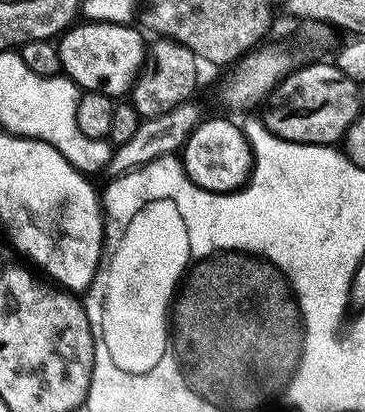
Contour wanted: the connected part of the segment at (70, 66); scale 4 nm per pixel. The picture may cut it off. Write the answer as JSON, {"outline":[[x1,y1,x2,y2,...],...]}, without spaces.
{"outline":[[107,21,75,24,57,42,61,72,82,91,104,93,111,99,121,98,118,97,121,93,129,94,142,69,147,47,147,42,142,41,143,34,134,28,133,24,113,25]]}

